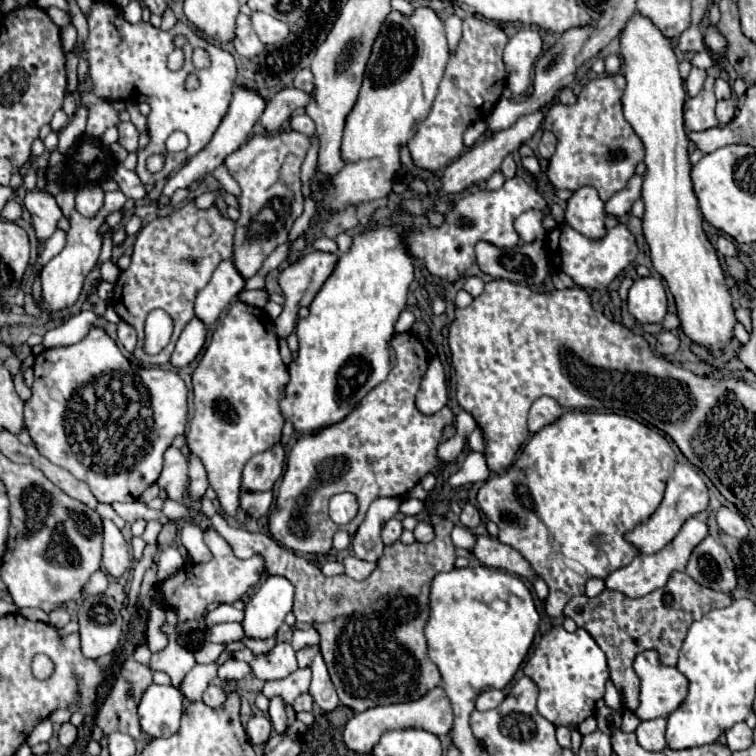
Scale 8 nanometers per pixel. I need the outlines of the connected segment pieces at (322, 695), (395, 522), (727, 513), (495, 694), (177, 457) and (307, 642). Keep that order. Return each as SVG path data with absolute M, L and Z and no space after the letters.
M318 653L310 665L310 671L312 671L312 683L310 683L310 695L314 699L314 703L324 711L334 711L340 703L338 703L338 695L336 695L336 689L330 681L330 675L328 675L328 669L324 665L324 659L322 655Z
M390 519L390 521L384 525L384 529L382 529L382 541L384 541L384 545L396 543L396 541L400 539L402 531L404 531L402 521L400 521L400 519Z
M722 507L718 511L718 525L720 525L722 531L726 531L728 535L732 535L736 539L746 539L748 537L748 525L738 511L730 511L730 509Z
M488 689L488 691L482 691L476 699L476 709L478 711L488 711L492 707L498 707L500 703L504 701L504 693L498 691L498 689Z
M168 447L164 453L164 469L160 479L156 481L162 489L168 491L168 497L174 501L184 501L186 495L186 483L188 483L188 463L180 449Z
M310 627L310 629L294 629L294 637L292 637L294 651L310 647L310 645L318 645L318 641L320 641L320 637L318 637L318 631L314 627Z

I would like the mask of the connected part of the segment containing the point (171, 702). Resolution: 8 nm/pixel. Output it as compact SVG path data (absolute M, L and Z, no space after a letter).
M150 685L138 705L142 731L150 737L170 737L180 727L182 717L182 693L178 687Z

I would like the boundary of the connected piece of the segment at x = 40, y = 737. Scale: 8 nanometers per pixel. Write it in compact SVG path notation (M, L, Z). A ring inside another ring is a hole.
M44 719L44 721L40 721L40 723L34 727L34 731L30 733L28 745L32 747L32 745L36 745L36 743L50 741L50 737L52 737L52 723L50 723L50 719Z

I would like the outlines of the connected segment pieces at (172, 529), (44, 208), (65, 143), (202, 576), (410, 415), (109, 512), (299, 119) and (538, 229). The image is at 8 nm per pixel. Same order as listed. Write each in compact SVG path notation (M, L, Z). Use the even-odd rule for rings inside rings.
M168 521L164 527L162 527L162 531L160 531L160 535L158 535L158 545L160 547L166 547L166 545L172 545L174 541L178 539L178 521Z
M28 191L24 205L32 215L36 237L40 241L46 241L56 231L56 225L62 217L62 211L60 211L56 199L50 193Z
M78 107L78 113L76 113L76 119L60 133L60 141L58 141L58 151L62 155L66 155L66 151L76 145L76 141L84 135L84 127L86 127L86 117L88 117L88 111L84 107Z
M208 527L203 536L214 555L212 561L200 565L184 565L182 569L178 569L178 573L158 585L162 603L178 615L180 623L204 621L206 607L210 603L236 603L238 599L242 599L242 595L248 593L248 589L252 589L260 581L260 575L264 571L264 559L260 555L254 555L246 561L238 559L232 553L230 545L212 527Z
M398 333L392 339L392 349L396 353L396 365L390 371L388 379L380 383L376 389L372 389L342 423L336 423L332 427L326 427L318 431L316 435L302 435L296 445L290 449L286 473L282 477L276 507L270 513L270 533L272 539L276 539L280 545L292 549L294 553L312 553L312 555L324 555L332 549L332 537L336 531L346 531L350 535L356 533L358 525L362 523L368 505L376 497L402 497L406 495L426 473L434 473L438 467L436 447L440 445L442 431L446 425L454 423L454 415L450 407L440 409L432 415L422 415L416 409L414 397L420 387L420 381L428 369L428 351L424 349L422 341L414 333ZM338 493L352 493L358 497L360 509L356 519L352 519L346 525L336 525L328 515L328 501L332 495Z
M98 505L98 513L104 517L104 519L112 519L114 523L116 523L116 527L118 529L124 529L124 525L126 525L126 521L110 507L110 505Z
M294 115L294 117L290 119L290 127L292 127L294 131L298 131L298 133L308 135L308 137L316 137L314 123L312 123L312 119L310 119L308 115Z
M524 211L524 215L520 215L514 223L516 233L520 235L522 241L530 243L536 239L542 239L546 235L546 229L542 227L542 213L540 211Z

